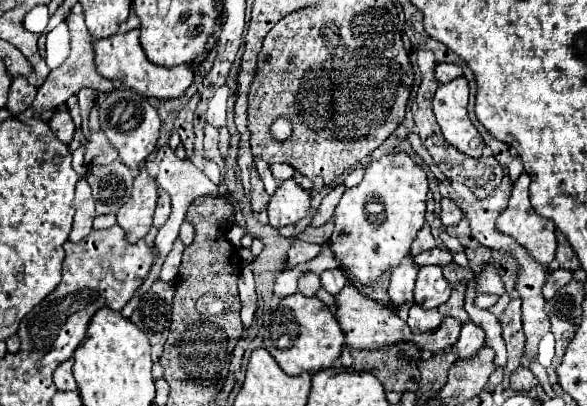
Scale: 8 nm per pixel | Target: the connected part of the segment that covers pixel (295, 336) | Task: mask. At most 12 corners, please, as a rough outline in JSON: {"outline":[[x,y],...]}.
{"outline":[[316,296],[282,298],[264,348],[290,376],[328,370],[344,332]]}

